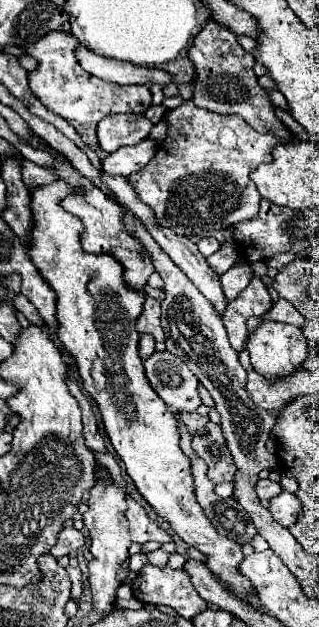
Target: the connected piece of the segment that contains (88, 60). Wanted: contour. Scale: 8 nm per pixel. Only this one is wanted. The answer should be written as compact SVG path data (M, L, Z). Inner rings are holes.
M84 45L76 47L76 59L80 63L80 67L84 71L88 71L90 75L96 75L104 81L112 81L118 85L146 85L146 83L172 83L170 75L160 71L160 69L148 69L148 67L136 67L132 63L122 63L110 57L100 57L96 53L92 53L90 49L86 49Z

